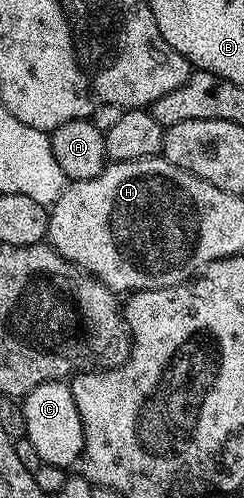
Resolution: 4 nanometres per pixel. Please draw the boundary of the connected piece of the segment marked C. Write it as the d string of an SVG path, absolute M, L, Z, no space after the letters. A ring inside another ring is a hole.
M66 381L37 384L37 388L23 395L21 405L25 412L26 438L43 464L71 468L82 459L85 432L81 428L81 412L77 412L73 392Z

